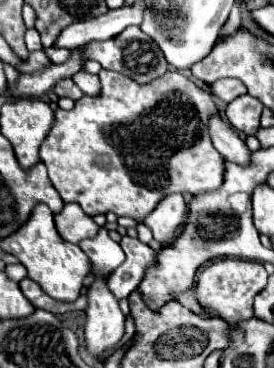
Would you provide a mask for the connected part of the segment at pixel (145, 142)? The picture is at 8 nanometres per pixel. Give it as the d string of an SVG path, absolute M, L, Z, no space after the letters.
M105 68L99 72L99 78L101 94L83 96L75 102L71 112L57 110L55 124L41 144L41 162L47 166L49 178L63 202L77 202L89 216L111 210L117 216L129 216L143 222L167 194L177 192L195 196L217 190L223 184L225 160L215 150L207 132L211 114L219 114L209 92L201 90L177 70L147 84L137 84L127 76Z

